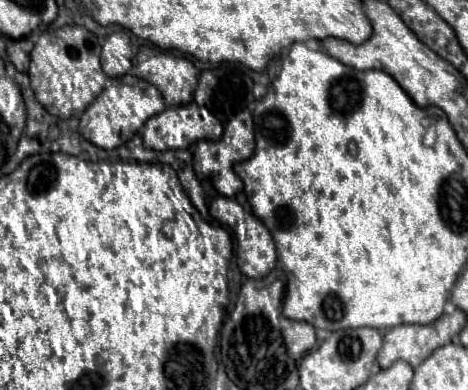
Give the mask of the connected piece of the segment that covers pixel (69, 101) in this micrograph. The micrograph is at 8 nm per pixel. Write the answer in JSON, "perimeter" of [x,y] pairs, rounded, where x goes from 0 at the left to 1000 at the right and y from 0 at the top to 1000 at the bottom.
{"perimeter":[[[141,64],[120,79],[94,79],[64,136],[60,177],[68,233],[107,295],[150,305],[171,290],[218,238],[226,192],[214,172],[214,115],[205,95],[167,64]]]}

